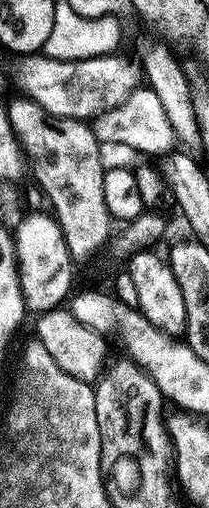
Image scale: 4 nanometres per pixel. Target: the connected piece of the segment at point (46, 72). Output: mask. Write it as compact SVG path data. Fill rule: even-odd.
M35 52L19 61L22 63L18 66L18 84L23 95L54 116L94 120L106 110L116 109L140 86L139 67L126 58L118 57L117 53L112 53L77 62L56 60Z

